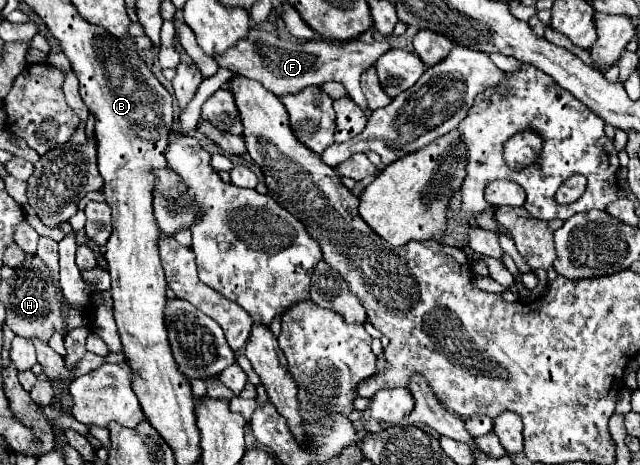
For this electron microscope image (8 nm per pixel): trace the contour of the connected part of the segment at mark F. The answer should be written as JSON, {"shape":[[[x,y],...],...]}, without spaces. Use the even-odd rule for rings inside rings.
{"shape":[[[251,27],[251,35],[247,37],[247,41],[237,43],[225,55],[219,55],[217,63],[239,73],[239,75],[259,81],[265,89],[269,89],[277,97],[295,95],[309,85],[321,85],[327,81],[341,81],[345,85],[349,97],[367,113],[369,109],[365,105],[365,97],[359,87],[359,75],[367,67],[375,65],[375,61],[383,53],[387,53],[389,49],[391,47],[385,39],[377,39],[373,43],[365,43],[365,41],[357,41],[357,39],[347,41],[347,43],[339,43],[339,41],[291,43],[291,41],[279,39],[277,35],[273,35],[261,27]]]}

